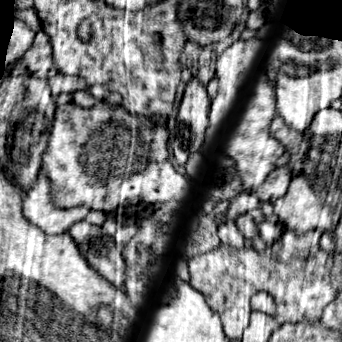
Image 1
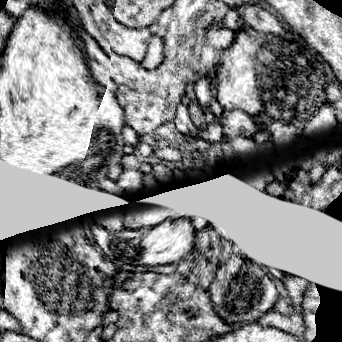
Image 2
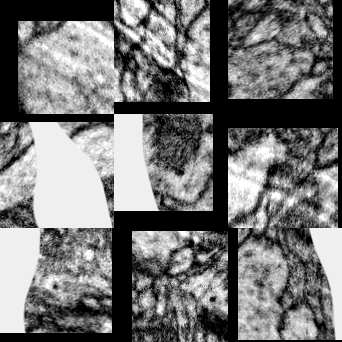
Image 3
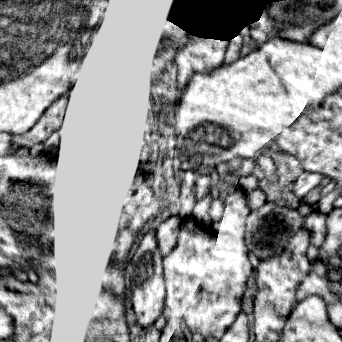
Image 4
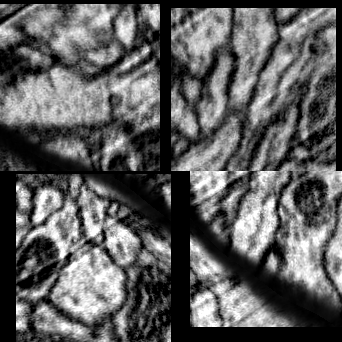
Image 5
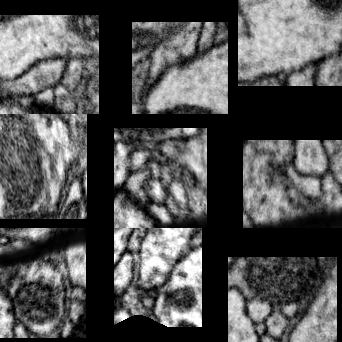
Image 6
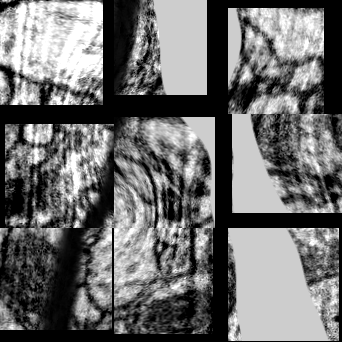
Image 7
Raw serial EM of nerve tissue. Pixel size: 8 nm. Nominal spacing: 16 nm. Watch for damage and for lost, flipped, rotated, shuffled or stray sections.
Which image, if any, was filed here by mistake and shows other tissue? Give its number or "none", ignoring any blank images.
5

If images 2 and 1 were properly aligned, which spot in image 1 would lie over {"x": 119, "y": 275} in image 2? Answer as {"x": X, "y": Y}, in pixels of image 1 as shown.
{"x": 159, "y": 122}

